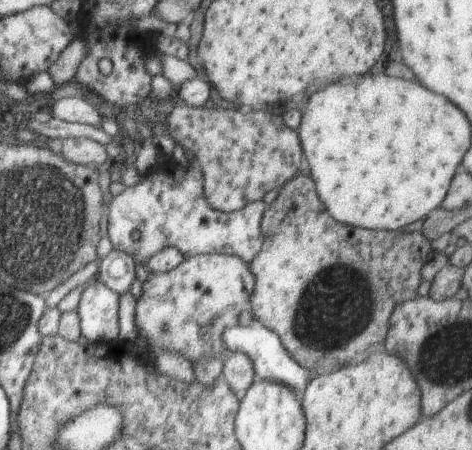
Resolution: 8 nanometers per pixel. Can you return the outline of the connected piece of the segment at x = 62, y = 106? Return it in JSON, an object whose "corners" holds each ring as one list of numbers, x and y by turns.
{"corners":[[82,97,60,98,52,106,52,117,72,123,85,123,100,127,104,118,96,107]]}

